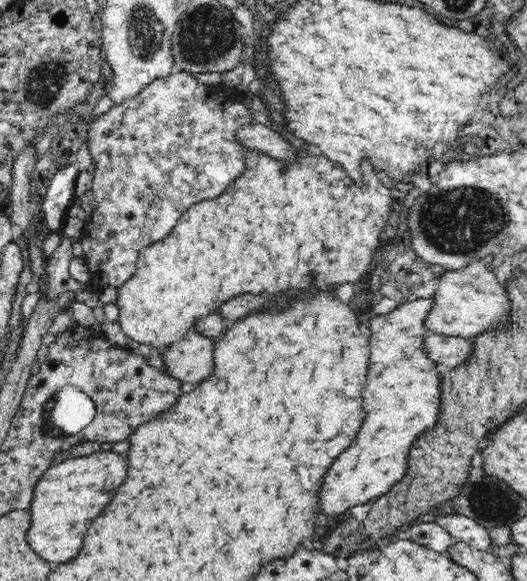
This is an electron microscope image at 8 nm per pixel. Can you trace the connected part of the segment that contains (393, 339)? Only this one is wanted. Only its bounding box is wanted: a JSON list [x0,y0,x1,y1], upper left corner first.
[319,298,441,518]

